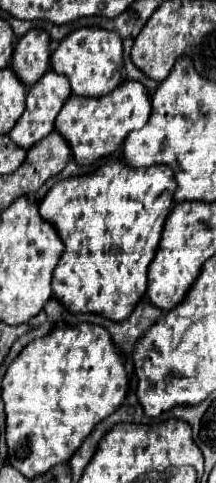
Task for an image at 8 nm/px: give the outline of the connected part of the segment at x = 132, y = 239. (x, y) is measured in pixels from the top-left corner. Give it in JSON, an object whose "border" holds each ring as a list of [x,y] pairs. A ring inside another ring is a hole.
{"border":[[[110,160],[84,176],[58,180],[40,202],[42,218],[56,226],[66,246],[52,276],[54,298],[58,298],[70,312],[96,312],[114,322],[124,320],[146,292],[148,266],[156,254],[166,216],[174,204],[176,186],[174,170],[166,164],[132,168],[120,160]]]}

